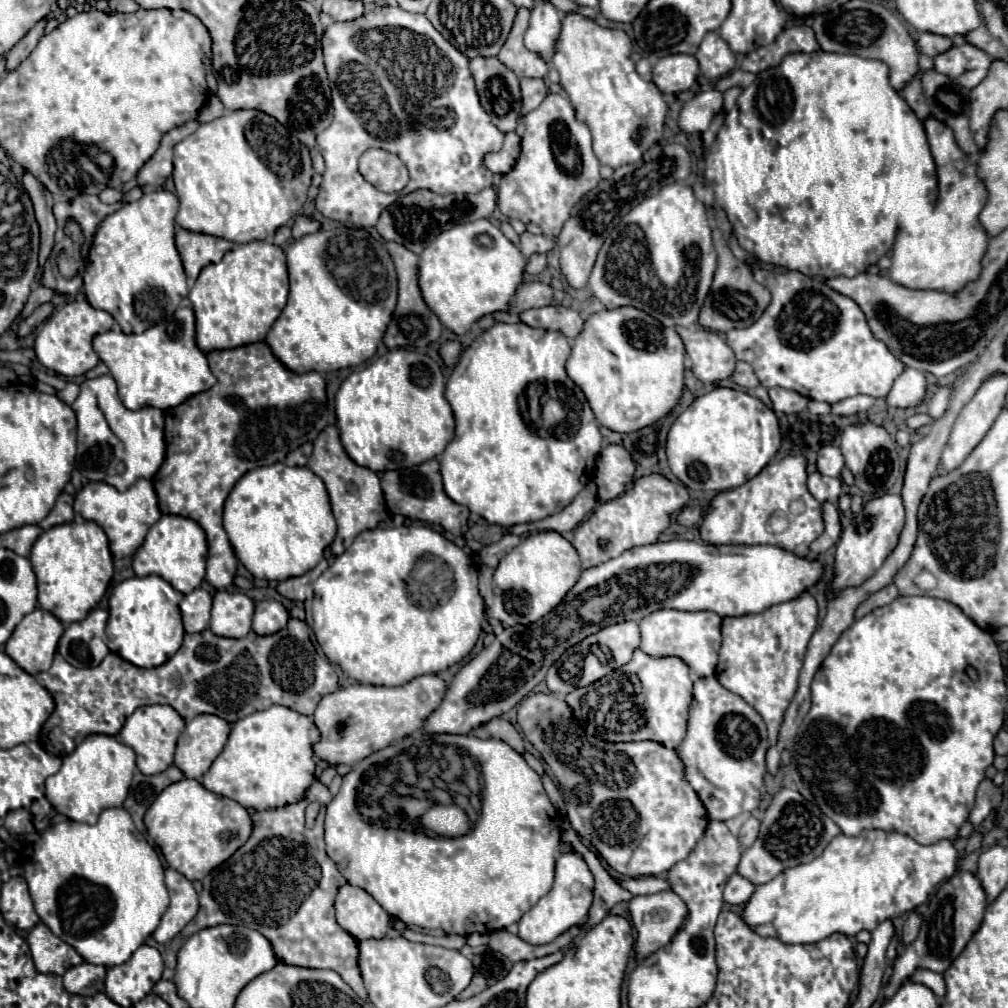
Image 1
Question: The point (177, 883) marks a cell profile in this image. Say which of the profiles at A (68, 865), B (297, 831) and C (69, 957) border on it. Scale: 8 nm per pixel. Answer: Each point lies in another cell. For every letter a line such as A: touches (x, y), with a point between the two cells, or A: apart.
A: touches (168, 903)
B: touches (198, 907)
C: apart

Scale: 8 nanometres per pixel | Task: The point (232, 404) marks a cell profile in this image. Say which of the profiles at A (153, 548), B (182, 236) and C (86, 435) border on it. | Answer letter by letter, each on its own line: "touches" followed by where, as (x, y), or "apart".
A: touches (205, 537)
B: apart
C: touches (165, 446)

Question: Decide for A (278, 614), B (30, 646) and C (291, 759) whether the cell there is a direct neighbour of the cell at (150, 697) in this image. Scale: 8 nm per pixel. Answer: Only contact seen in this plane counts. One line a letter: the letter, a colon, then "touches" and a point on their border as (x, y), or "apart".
A: touches (272, 633)
B: touches (48, 667)
C: touches (269, 707)

